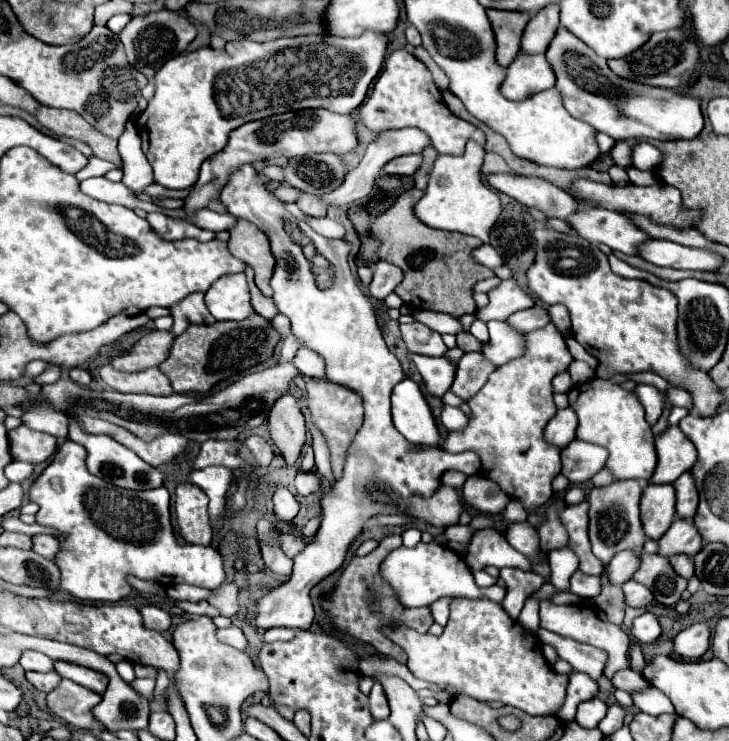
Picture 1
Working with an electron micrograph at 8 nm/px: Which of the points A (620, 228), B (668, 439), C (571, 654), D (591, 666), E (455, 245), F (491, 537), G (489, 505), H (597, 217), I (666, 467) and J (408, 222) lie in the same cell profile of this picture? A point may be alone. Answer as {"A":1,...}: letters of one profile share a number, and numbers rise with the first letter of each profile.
{"A":1,"B":2,"C":3,"D":3,"E":4,"F":5,"G":6,"H":1,"I":2,"J":4}

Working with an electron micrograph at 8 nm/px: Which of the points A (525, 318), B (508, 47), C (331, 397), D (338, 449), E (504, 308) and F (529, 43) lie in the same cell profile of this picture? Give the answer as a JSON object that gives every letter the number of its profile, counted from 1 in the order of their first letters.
{"A":1,"B":2,"C":3,"D":3,"E":4,"F":5}

